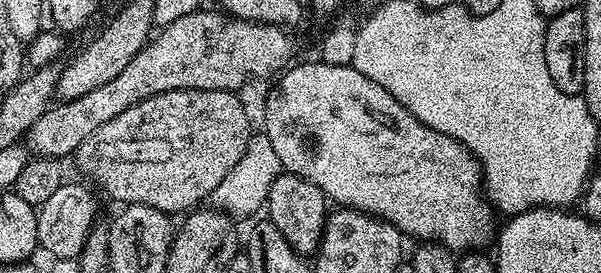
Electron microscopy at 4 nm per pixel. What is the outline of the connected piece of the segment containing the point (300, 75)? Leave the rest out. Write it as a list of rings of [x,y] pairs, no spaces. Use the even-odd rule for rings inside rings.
[[[294,63],[280,73],[277,89],[265,104],[267,147],[290,176],[301,176],[319,186],[334,205],[357,208],[395,225],[406,237],[443,244],[454,254],[481,250],[495,236],[494,209],[483,191],[481,162],[467,145],[427,126],[411,114],[379,82],[373,82],[351,66]]]

